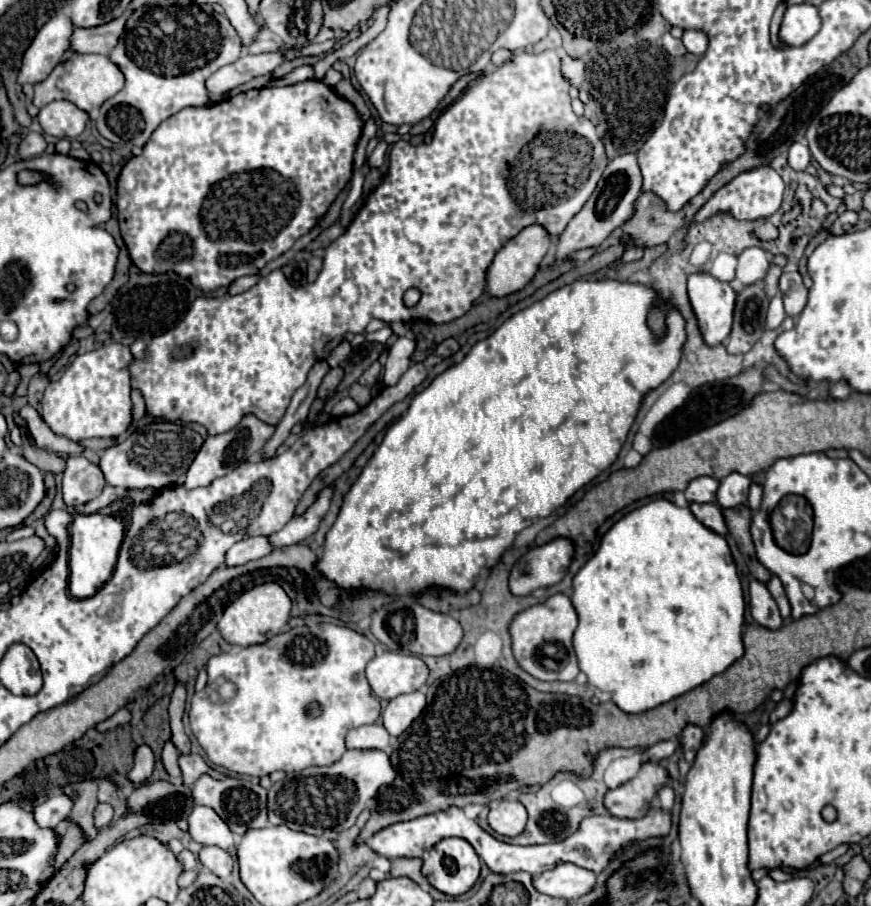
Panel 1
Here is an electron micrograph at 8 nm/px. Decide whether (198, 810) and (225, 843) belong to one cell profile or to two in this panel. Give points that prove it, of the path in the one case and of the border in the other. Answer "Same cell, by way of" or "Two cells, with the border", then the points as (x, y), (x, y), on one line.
Same cell, by way of (211, 826)

